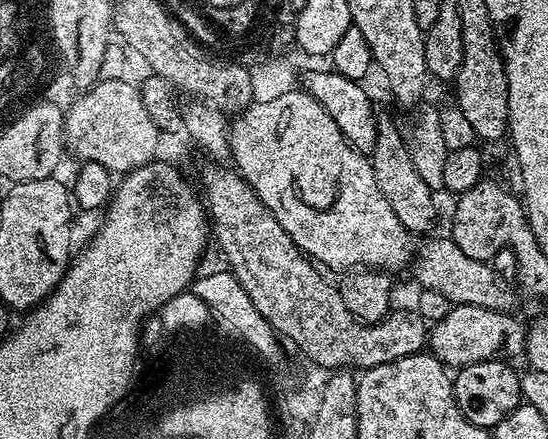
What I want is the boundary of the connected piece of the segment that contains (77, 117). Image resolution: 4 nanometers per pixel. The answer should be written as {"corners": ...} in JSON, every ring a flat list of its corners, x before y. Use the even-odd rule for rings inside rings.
{"corners":[[101,79,78,97,64,114,63,132,66,148,72,150,80,162,103,165,112,174,124,175,156,158,161,132,153,125,138,86]]}

